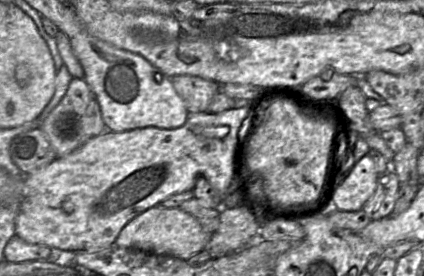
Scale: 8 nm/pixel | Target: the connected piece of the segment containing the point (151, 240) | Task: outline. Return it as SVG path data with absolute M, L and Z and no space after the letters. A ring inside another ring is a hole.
M151 207L130 220L119 232L114 243L120 247L135 248L160 255L187 260L204 250L212 233L203 229L199 221L179 207Z

